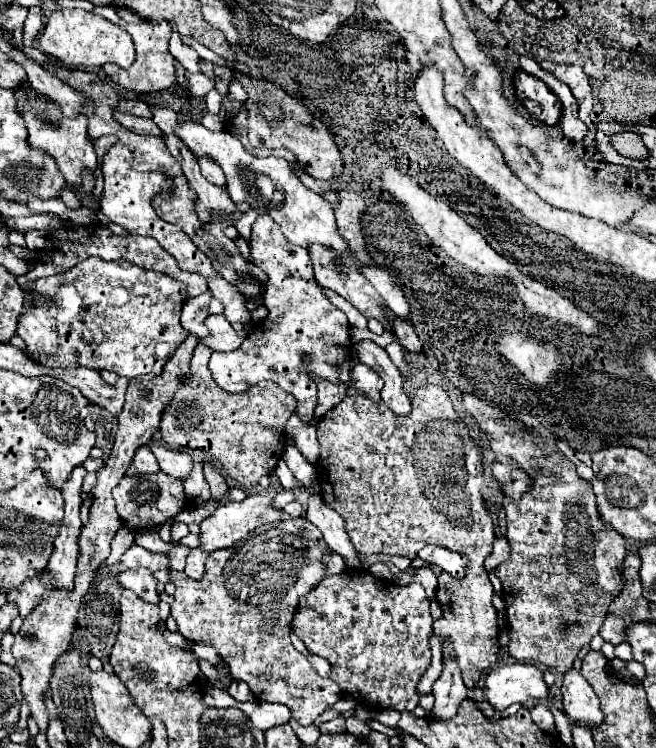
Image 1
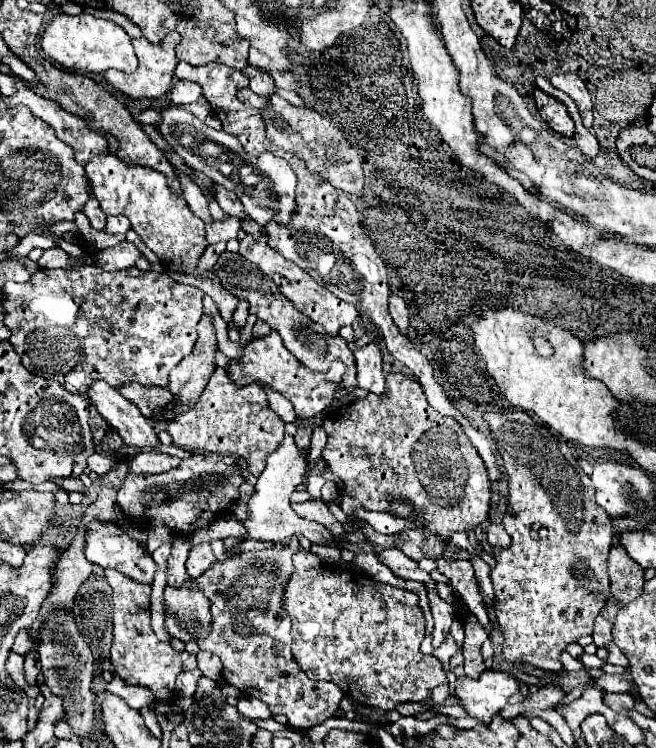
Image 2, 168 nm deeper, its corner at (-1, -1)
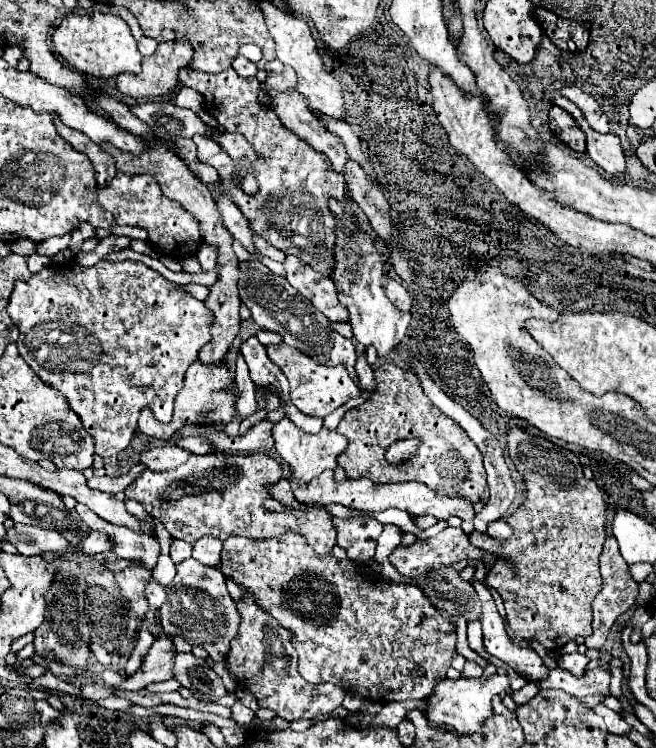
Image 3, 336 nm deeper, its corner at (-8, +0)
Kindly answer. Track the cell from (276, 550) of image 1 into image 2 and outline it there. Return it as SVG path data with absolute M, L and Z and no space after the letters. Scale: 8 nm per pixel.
M291 537L287 545L277 545L265 551L245 551L239 557L227 559L225 563L215 563L201 577L193 579L193 585L201 589L207 599L211 599L213 613L213 629L205 641L199 643L203 651L215 653L223 663L223 679L225 683L237 687L241 693L251 695L267 703L273 715L285 715L289 725L295 729L309 729L313 725L323 723L329 717L335 717L339 711L339 703L345 693L331 681L311 681L299 667L291 655L291 619L283 611L281 591L289 575L293 573L291 557L299 549L299 539Z

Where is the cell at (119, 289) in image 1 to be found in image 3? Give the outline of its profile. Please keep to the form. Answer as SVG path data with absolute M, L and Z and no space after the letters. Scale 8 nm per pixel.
M100 260L92 268L82 268L80 264L74 264L74 262L50 264L50 266L42 268L40 272L36 272L28 282L16 282L16 286L14 286L12 294L10 294L8 314L14 320L14 324L18 326L18 330L20 330L20 336L18 336L18 342L16 342L18 350L20 350L20 356L26 360L26 364L30 368L34 368L34 372L48 386L60 390L68 398L70 408L78 412L78 416L84 422L86 432L94 438L94 442L96 442L96 454L102 456L102 458L110 458L110 456L118 454L120 450L128 448L128 444L130 444L130 440L132 440L132 436L136 432L138 414L140 414L140 410L144 406L152 408L154 416L160 422L168 422L172 418L172 404L174 404L174 398L176 398L178 390L184 386L184 372L196 360L198 350L212 340L212 322L214 322L214 314L206 308L206 304L202 300L196 300L180 284L174 284L174 282L166 280L156 270L148 268L142 262L134 262L134 260L124 260L124 262L106 262L106 260Z

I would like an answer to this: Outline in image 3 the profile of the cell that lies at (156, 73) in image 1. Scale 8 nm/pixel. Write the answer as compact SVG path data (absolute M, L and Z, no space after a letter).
M186 38L160 42L152 56L142 58L142 72L136 76L116 76L120 92L132 98L156 98L174 92L178 86L178 70L192 58L192 46Z

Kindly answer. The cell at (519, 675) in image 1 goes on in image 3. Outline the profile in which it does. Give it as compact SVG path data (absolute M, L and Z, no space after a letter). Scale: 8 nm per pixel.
M494 674L486 680L482 678L458 678L458 680L440 680L440 686L436 686L436 692L430 696L430 704L426 708L428 720L432 724L448 724L454 726L456 732L480 732L484 728L484 722L494 714L490 708L490 700L496 694L502 694L510 688L510 678L506 674Z

